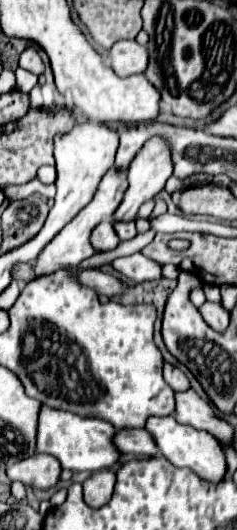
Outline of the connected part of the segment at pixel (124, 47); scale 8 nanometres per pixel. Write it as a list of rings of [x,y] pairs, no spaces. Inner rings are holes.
[[[121,40],[113,44],[111,58],[113,58],[113,70],[121,78],[145,72],[145,66],[149,64],[147,46],[141,46],[135,40]]]

